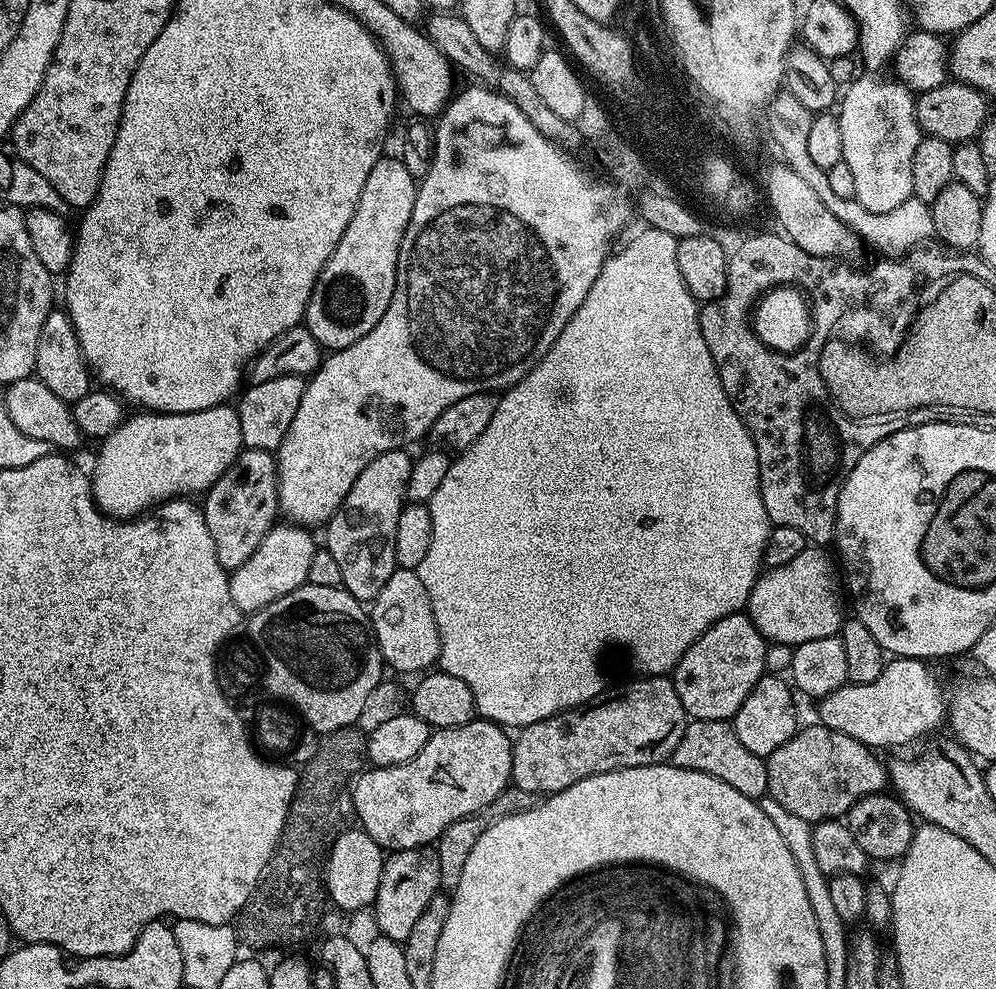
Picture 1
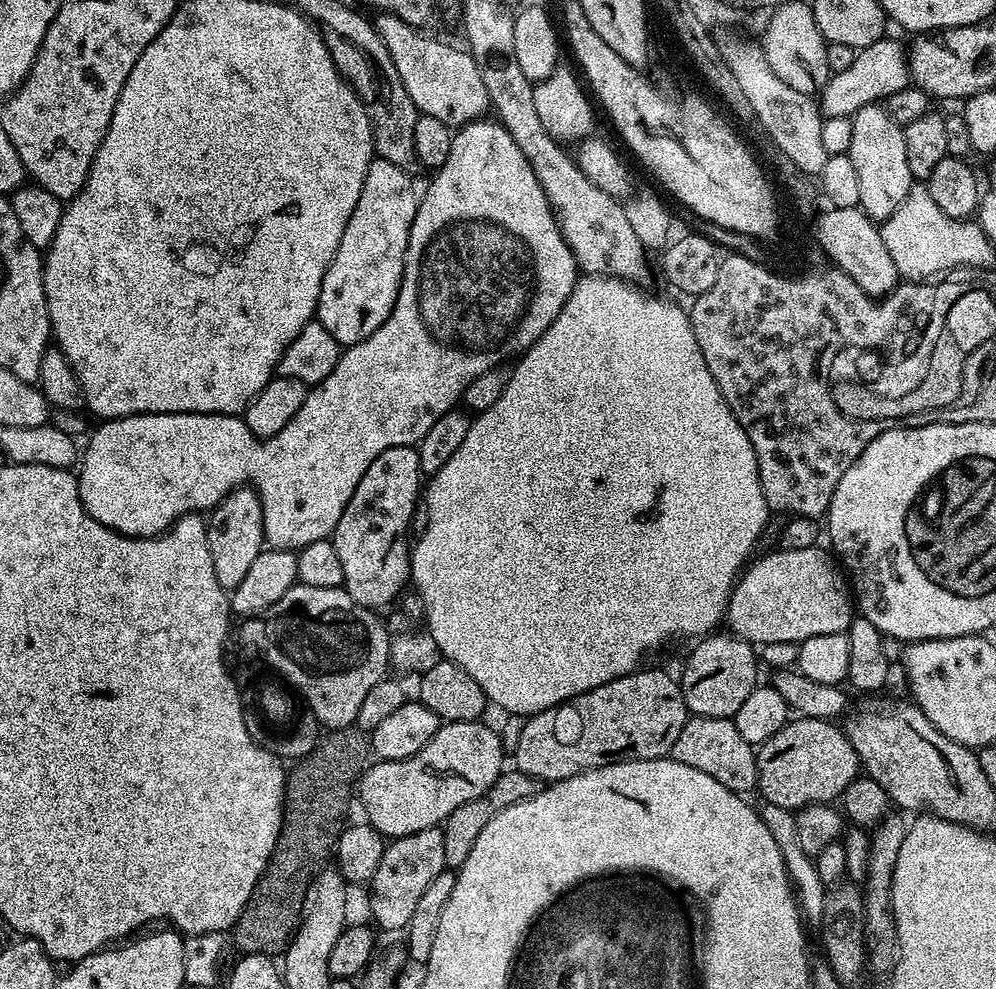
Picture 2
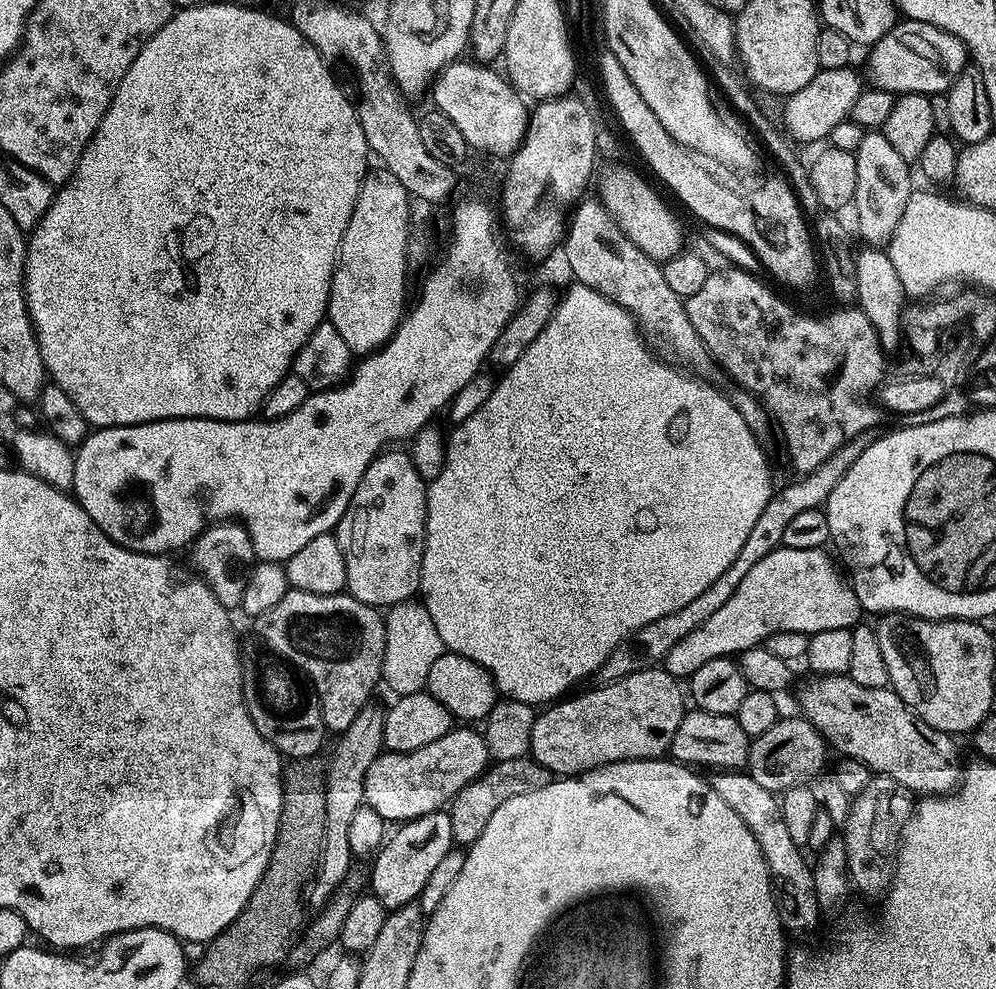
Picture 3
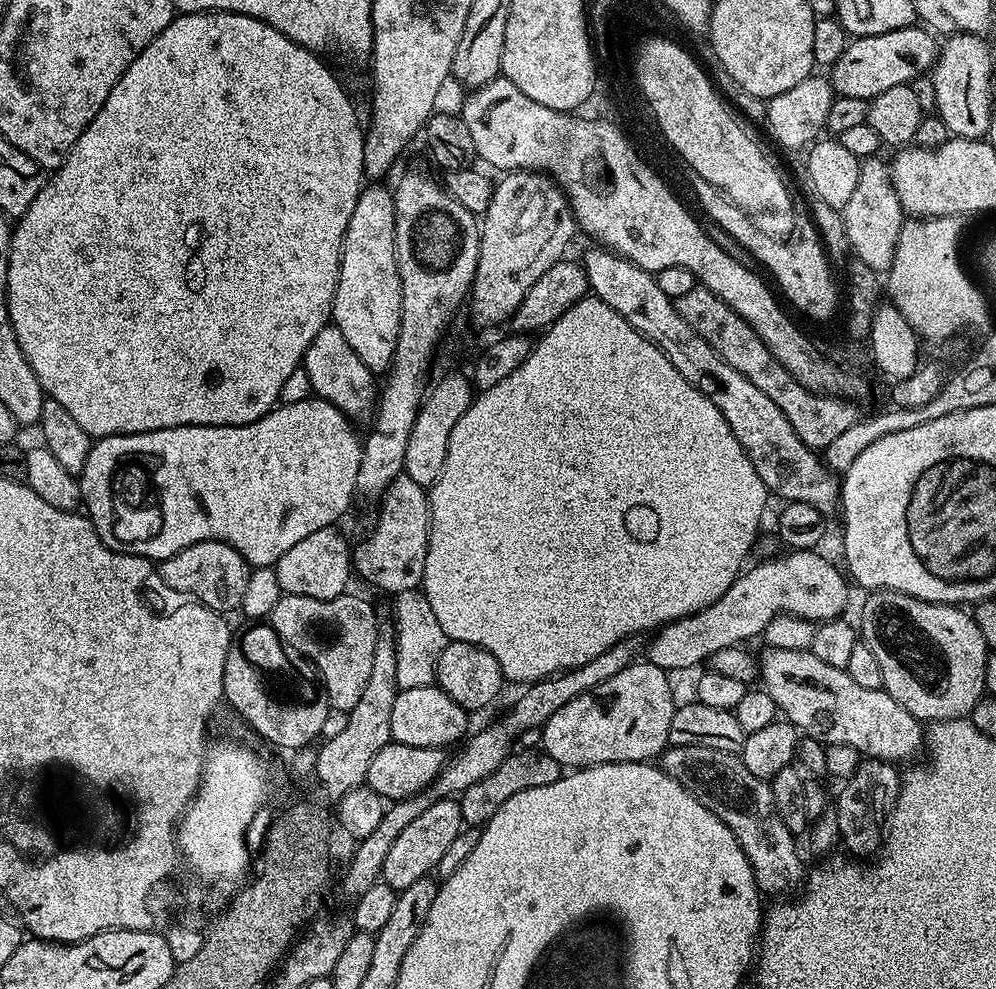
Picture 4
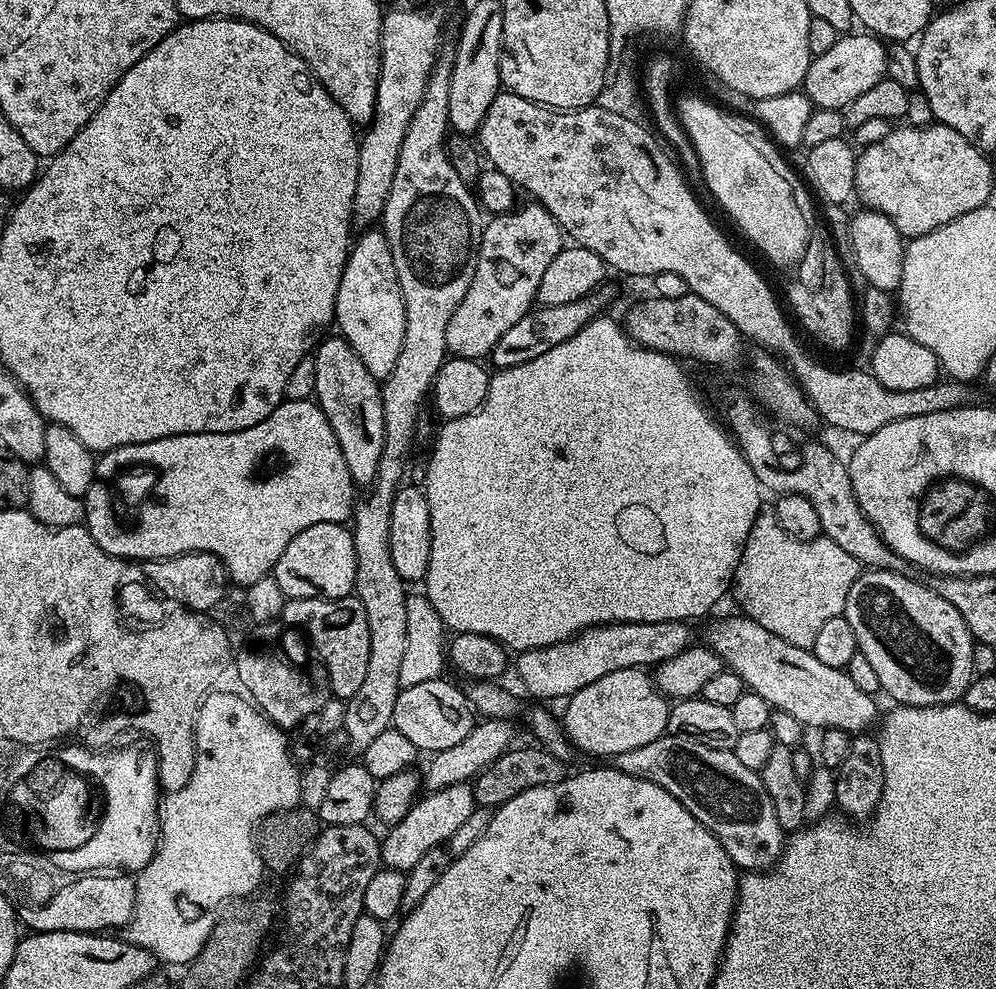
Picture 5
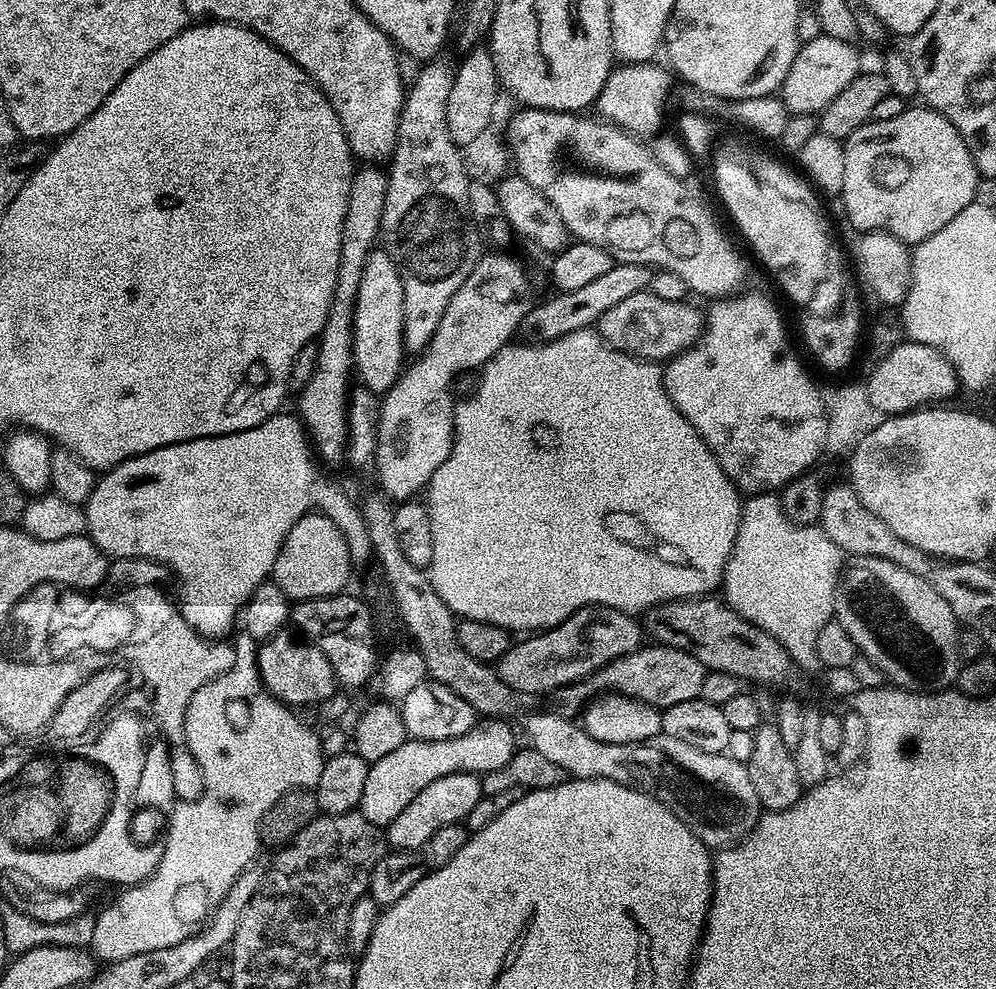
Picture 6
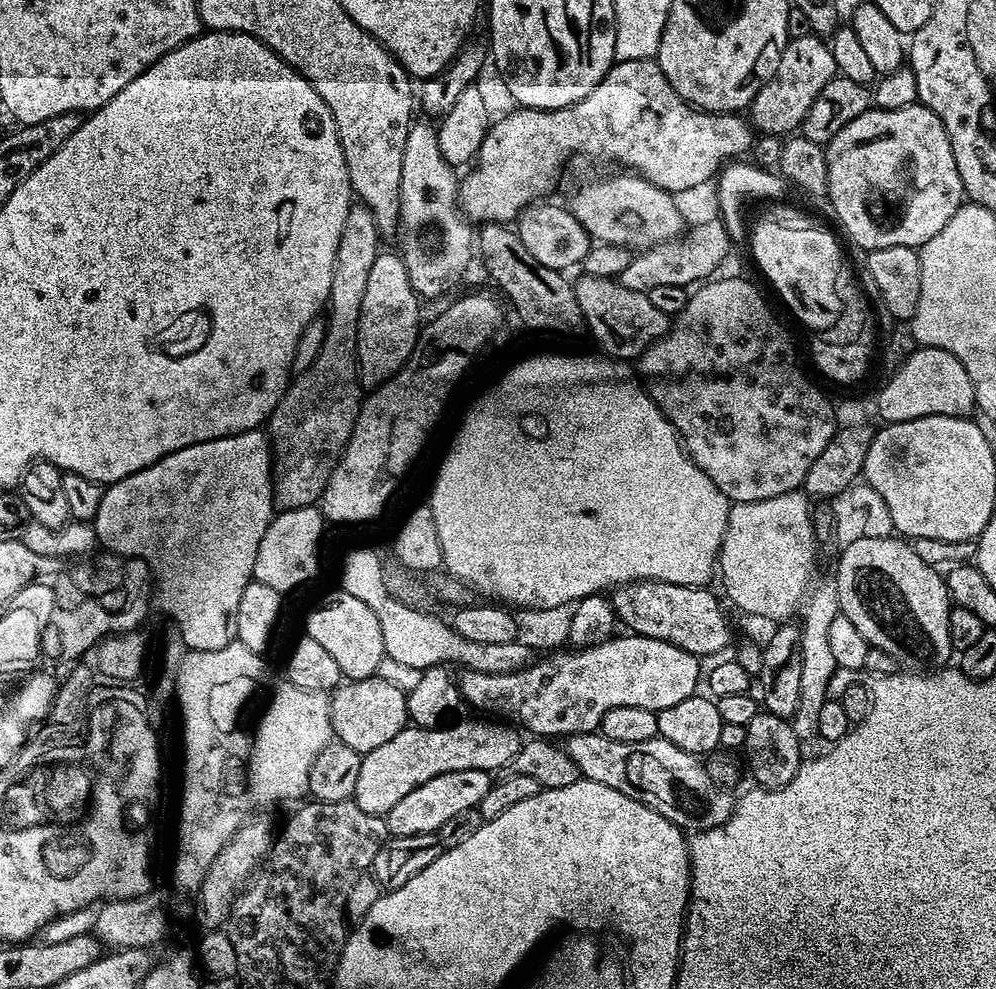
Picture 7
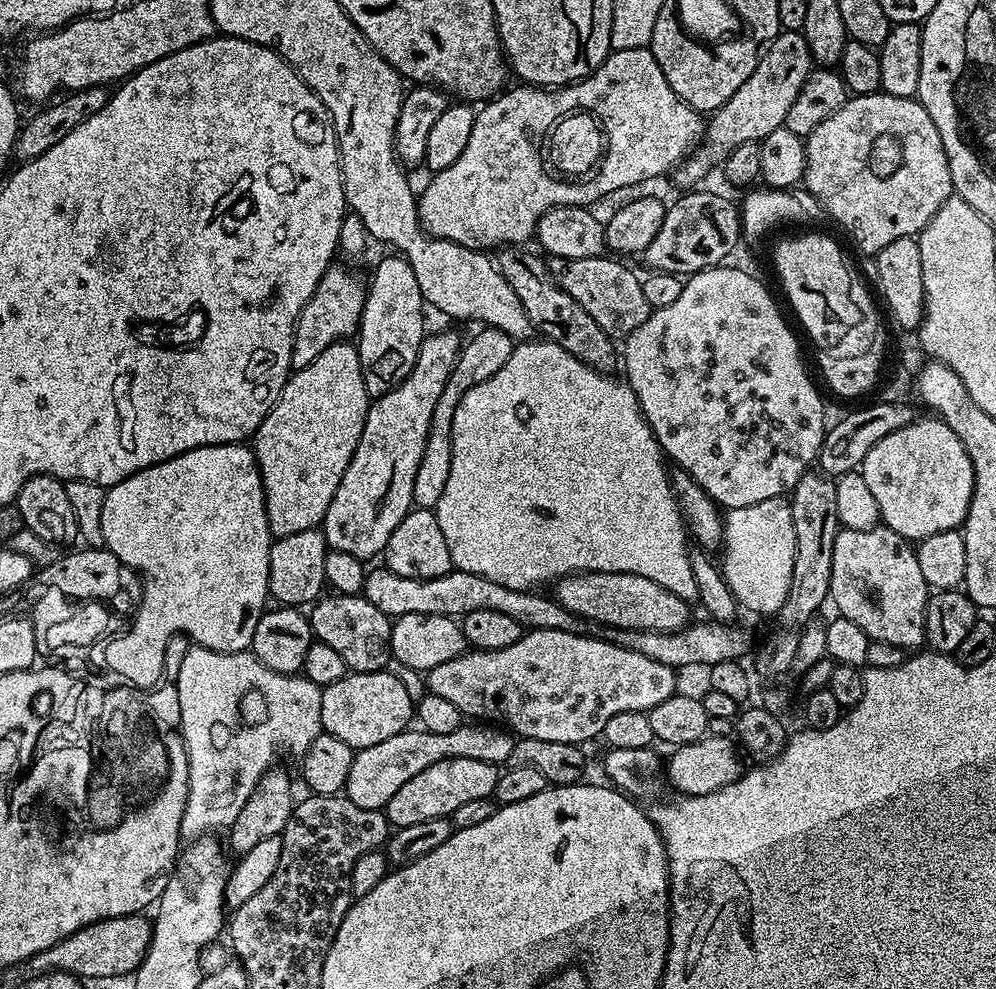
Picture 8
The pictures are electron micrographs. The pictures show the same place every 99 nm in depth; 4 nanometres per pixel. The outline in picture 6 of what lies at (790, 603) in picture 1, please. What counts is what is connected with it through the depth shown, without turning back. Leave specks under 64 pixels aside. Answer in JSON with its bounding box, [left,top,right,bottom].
[494,604,642,696]

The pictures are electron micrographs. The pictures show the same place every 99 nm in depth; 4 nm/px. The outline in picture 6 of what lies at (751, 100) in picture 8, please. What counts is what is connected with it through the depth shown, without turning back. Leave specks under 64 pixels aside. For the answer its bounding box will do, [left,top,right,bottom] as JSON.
[778,34,861,116]

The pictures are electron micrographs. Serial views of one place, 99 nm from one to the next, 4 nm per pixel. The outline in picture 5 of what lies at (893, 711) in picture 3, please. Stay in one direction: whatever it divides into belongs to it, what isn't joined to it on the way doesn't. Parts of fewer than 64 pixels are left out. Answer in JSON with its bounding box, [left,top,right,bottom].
[706,614,877,734]

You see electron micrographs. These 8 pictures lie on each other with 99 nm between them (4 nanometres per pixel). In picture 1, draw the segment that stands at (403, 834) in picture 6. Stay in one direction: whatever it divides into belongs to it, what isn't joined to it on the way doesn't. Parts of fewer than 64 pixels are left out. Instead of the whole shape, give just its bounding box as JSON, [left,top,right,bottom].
[374,847,441,941]

